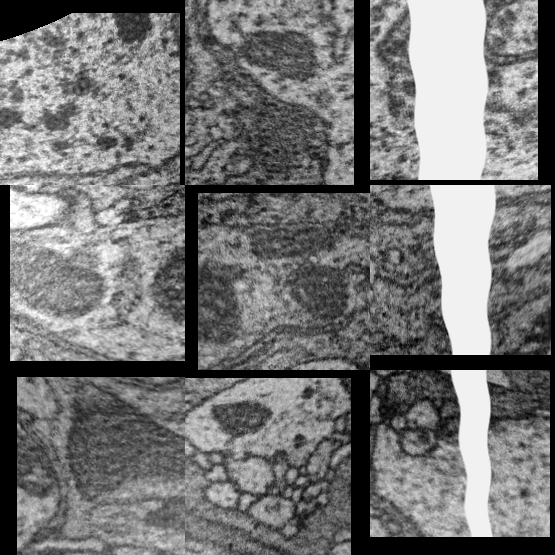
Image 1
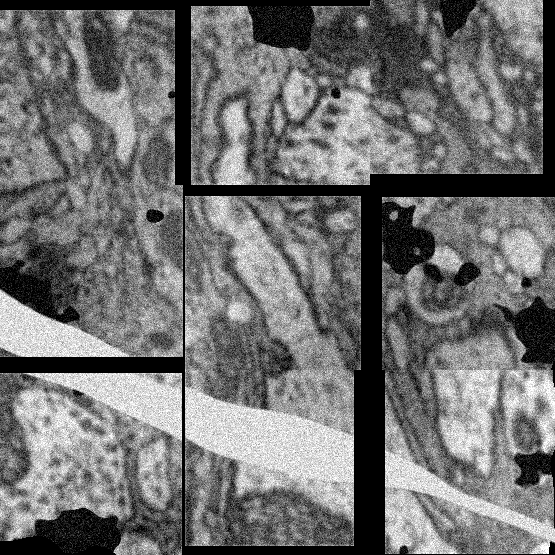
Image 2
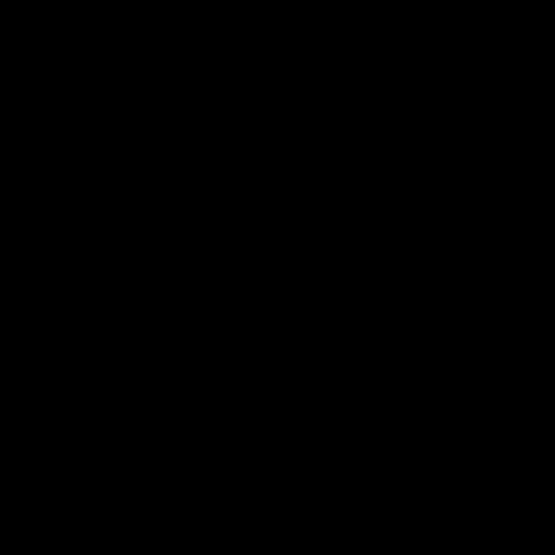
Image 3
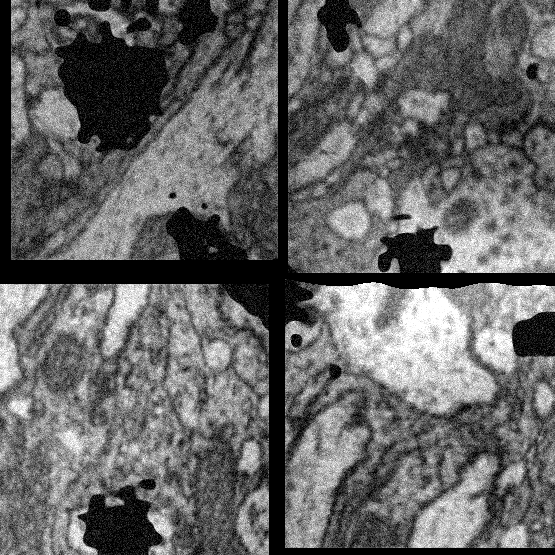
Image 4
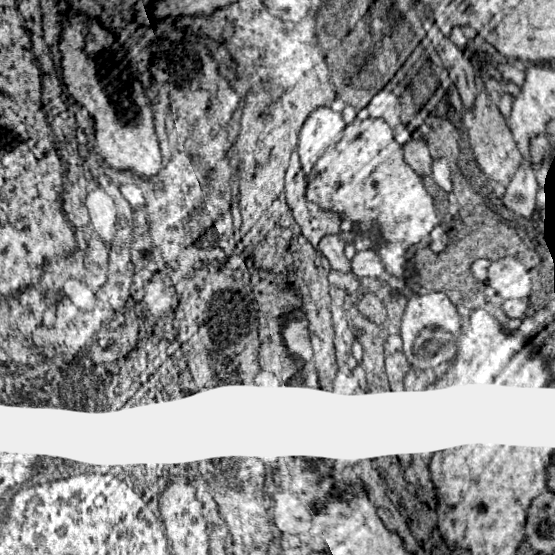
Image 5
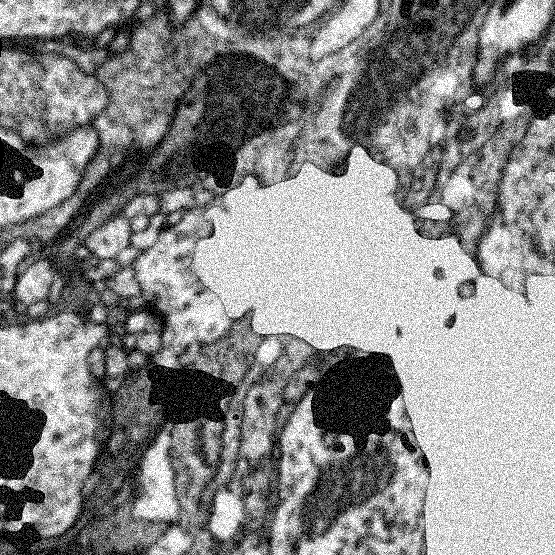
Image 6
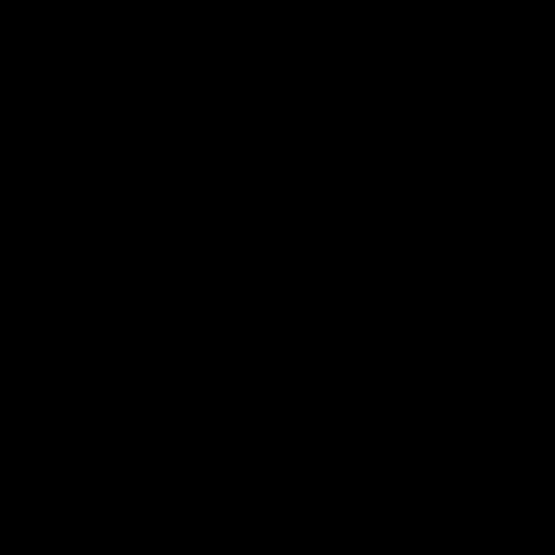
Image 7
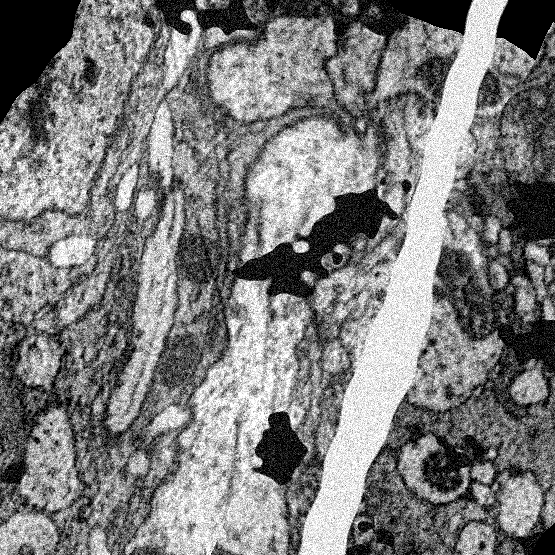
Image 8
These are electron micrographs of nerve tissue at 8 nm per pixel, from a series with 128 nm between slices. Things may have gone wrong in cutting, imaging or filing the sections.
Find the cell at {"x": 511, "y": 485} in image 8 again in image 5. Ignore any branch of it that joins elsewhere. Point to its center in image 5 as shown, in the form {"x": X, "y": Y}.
{"x": 509, "y": 278}

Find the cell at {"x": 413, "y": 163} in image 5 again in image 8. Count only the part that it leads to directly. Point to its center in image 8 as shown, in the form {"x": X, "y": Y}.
{"x": 499, "y": 277}

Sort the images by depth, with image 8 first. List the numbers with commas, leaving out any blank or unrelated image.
8, 4, 2, 5, 1, 6

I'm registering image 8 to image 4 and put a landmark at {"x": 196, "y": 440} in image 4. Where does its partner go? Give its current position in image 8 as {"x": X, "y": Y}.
{"x": 48, "y": 332}

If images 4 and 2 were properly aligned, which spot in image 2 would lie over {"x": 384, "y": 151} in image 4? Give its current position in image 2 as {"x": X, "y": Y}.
{"x": 427, "y": 108}

